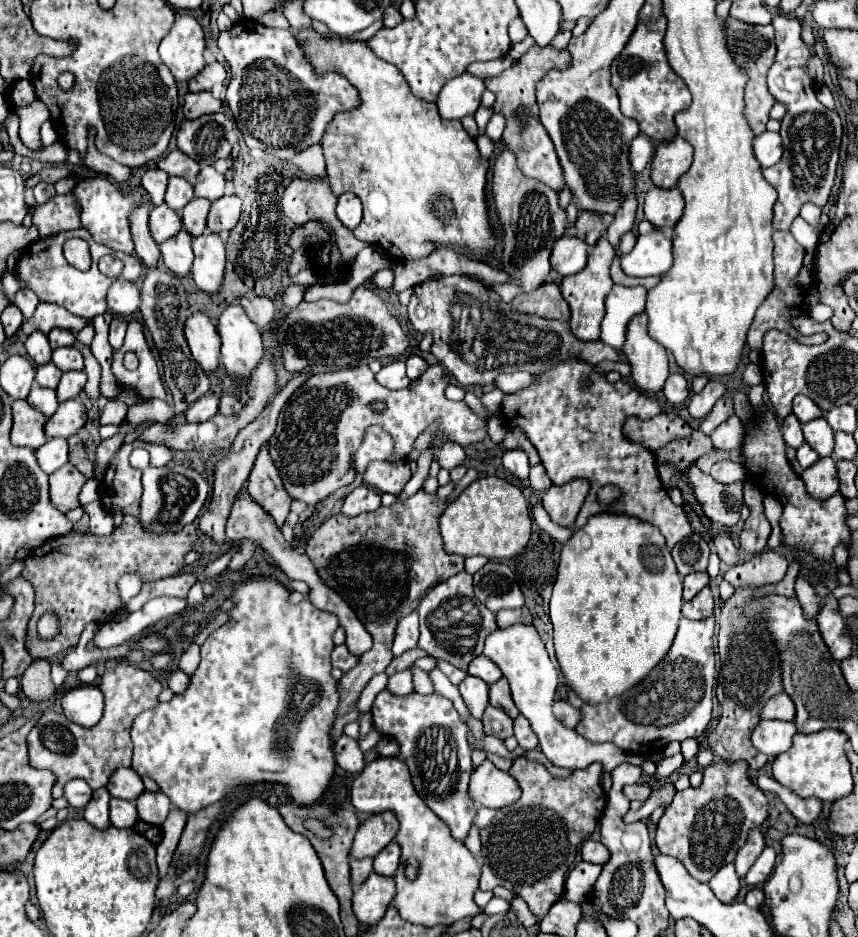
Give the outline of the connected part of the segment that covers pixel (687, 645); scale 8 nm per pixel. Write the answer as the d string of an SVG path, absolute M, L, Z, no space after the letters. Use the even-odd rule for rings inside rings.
M681 618L675 642L673 642L667 658L639 684L639 688L625 692L625 696L617 696L601 706L583 704L581 720L575 728L576 731L591 742L613 742L615 746L619 746L621 750L625 750L629 754L643 754L643 756L653 756L655 744L657 744L657 752L661 752L673 740L681 742L687 738L699 738L703 734L703 730L707 728L707 724L711 722L711 710L713 710L713 682L715 682L713 626L715 626L713 618L695 620L695 622Z

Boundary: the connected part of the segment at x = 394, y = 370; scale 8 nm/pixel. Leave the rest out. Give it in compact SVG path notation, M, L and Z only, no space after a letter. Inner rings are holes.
M395 360L395 362L389 362L385 364L377 374L375 374L377 382L389 390L399 390L399 388L405 388L409 386L409 378L405 374L405 362L401 360Z

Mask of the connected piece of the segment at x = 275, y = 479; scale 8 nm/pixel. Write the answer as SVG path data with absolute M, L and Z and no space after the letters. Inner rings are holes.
M268 443L259 451L255 460L255 466L249 476L249 494L251 498L275 520L277 528L281 528L287 520L291 498L287 496L281 476L271 460Z

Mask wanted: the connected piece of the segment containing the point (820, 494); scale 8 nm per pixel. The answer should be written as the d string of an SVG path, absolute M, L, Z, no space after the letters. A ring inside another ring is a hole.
M829 456L819 458L817 464L813 464L811 468L805 468L801 478L805 482L807 492L817 500L831 498L839 488L837 466L835 466L835 460Z

